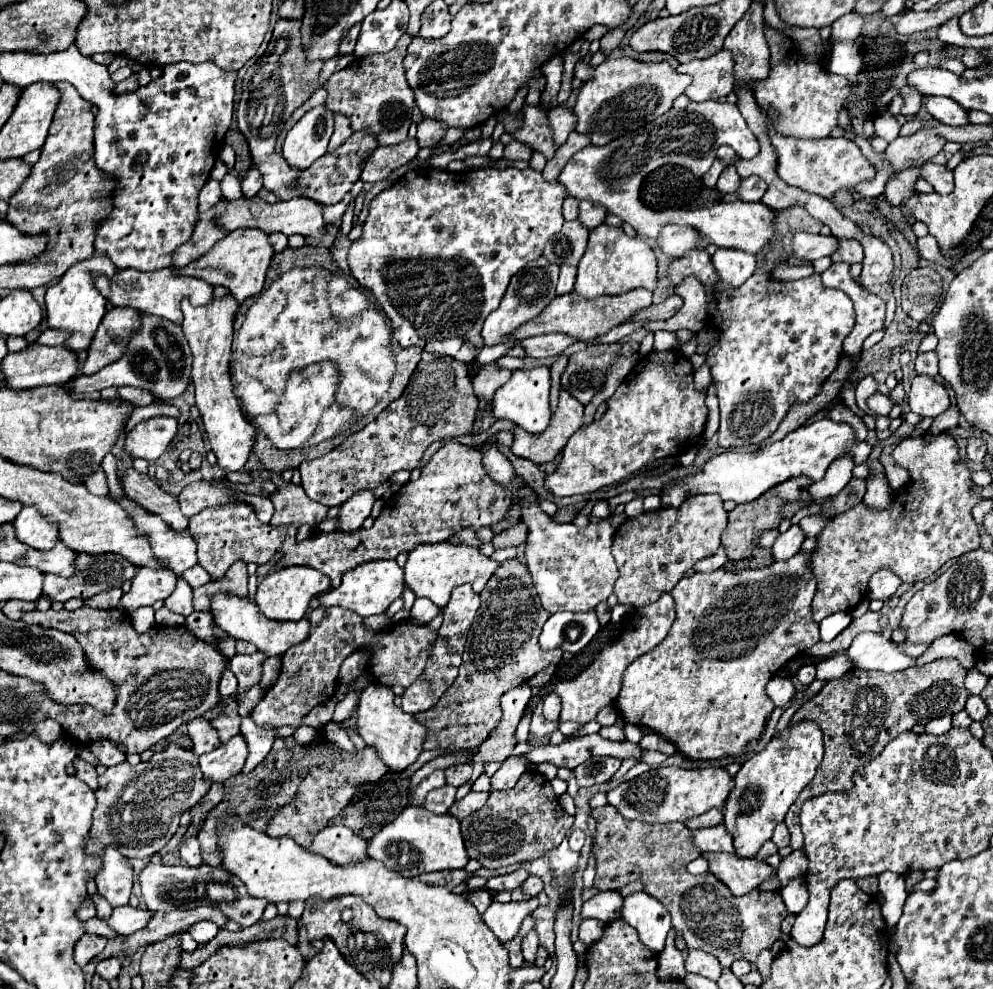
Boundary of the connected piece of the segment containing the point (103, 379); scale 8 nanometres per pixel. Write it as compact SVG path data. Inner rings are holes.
M142 314L142 318L144 318L142 328L132 334L128 350L118 362L104 366L104 370L92 376L76 376L64 388L68 392L84 394L84 392L94 392L94 390L104 390L108 386L116 386L116 388L134 386L134 388L150 390L160 400L170 400L170 398L180 396L190 382L190 370L192 370L192 354L182 334L182 328L174 322L168 322L164 318L156 318L150 314Z

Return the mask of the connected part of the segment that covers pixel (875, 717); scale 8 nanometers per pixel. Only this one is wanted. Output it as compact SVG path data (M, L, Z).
M938 658L918 668L908 668L902 672L868 672L852 668L842 678L828 682L810 702L806 702L794 720L812 720L824 732L824 760L816 770L812 782L800 792L796 802L786 814L786 824L792 836L792 850L800 850L804 836L800 830L800 808L802 804L824 792L844 792L852 786L852 774L876 758L882 748L896 738L900 732L910 730L914 724L928 724L934 718L956 714L964 708L968 700L968 690L964 686L968 670L960 666L956 658Z

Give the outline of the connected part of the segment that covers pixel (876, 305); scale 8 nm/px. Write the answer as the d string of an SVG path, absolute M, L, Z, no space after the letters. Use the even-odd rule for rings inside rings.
M830 274L830 282L834 282L834 288L844 290L848 298L854 302L856 310L856 326L850 332L850 336L843 342L843 352L847 355L855 355L862 350L862 342L876 330L884 328L884 308L880 296L870 294L866 288L856 284L852 278L844 280Z

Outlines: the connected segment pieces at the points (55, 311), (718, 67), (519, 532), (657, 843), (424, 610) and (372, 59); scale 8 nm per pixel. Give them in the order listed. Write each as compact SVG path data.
M94 252L92 258L72 266L58 284L50 286L46 292L46 316L48 316L48 324L50 328L60 328L60 330L68 330L72 332L72 336L66 340L64 346L68 346L74 352L82 352L84 348L90 346L92 336L100 324L100 320L106 314L106 298L96 290L94 286L94 278L98 276L106 276L112 278L112 274L116 272L116 266L112 264L112 260L106 254Z
M720 50L718 54L692 60L688 64L680 64L678 72L690 74L694 80L686 88L686 96L696 102L704 100L720 100L734 90L734 60L728 50Z
M520 522L520 524L516 524L514 528L508 528L508 530L500 532L500 534L496 534L494 540L492 540L492 544L494 544L496 548L520 546L520 544L526 542L526 536L528 536L526 528L528 528L528 526L524 526L524 522Z
M614 806L594 808L596 818L596 878L598 890L620 890L622 886L642 880L644 890L658 898L672 916L672 926L684 936L688 948L700 948L720 960L724 968L730 968L736 960L756 962L758 954L780 938L780 924L788 916L780 892L764 892L760 888L746 896L734 896L710 872L692 876L686 864L698 858L696 846L692 846L692 832L680 824L646 824L624 818Z
M416 598L410 614L412 614L412 620L418 622L418 624L428 624L436 614L438 614L438 606L434 606L432 602L428 602L428 598Z
M404 34L396 48L386 54L356 58L344 70L334 72L322 86L328 90L326 108L332 112L342 112L350 118L352 130L368 130L380 140L380 146L398 144L408 138L408 128L412 124L414 92L404 78L404 56L412 42L410 34Z

